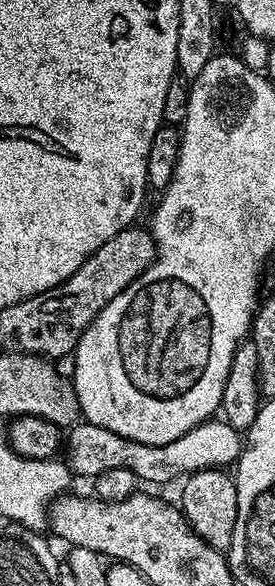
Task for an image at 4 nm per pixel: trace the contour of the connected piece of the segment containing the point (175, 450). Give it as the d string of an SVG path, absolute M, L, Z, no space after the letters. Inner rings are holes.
M221 418L209 419L165 445L139 444L86 421L76 423L68 434L63 446L63 461L74 477L81 476L85 480L91 480L108 469L127 468L135 472L142 483L165 484L197 470L228 467L227 464L236 463L243 449L240 433Z

